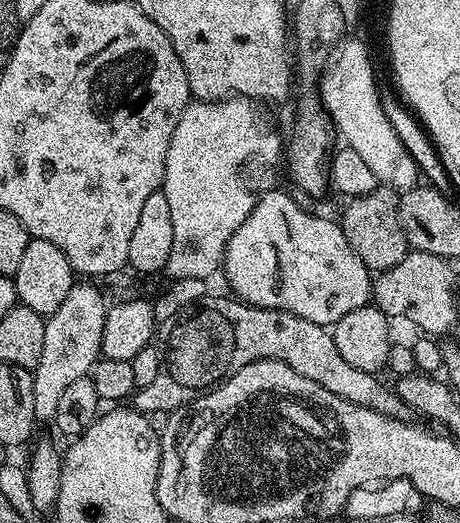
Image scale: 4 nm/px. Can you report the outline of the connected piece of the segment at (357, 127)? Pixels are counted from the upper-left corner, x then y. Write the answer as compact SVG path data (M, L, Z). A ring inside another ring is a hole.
M344 39L334 47L332 45L327 52L318 80L320 80L319 102L330 117L337 134L341 138L343 135L345 139L343 142L347 148L356 151L381 184L390 185L399 191L413 188L420 179L418 167L382 105L367 47L358 39Z

